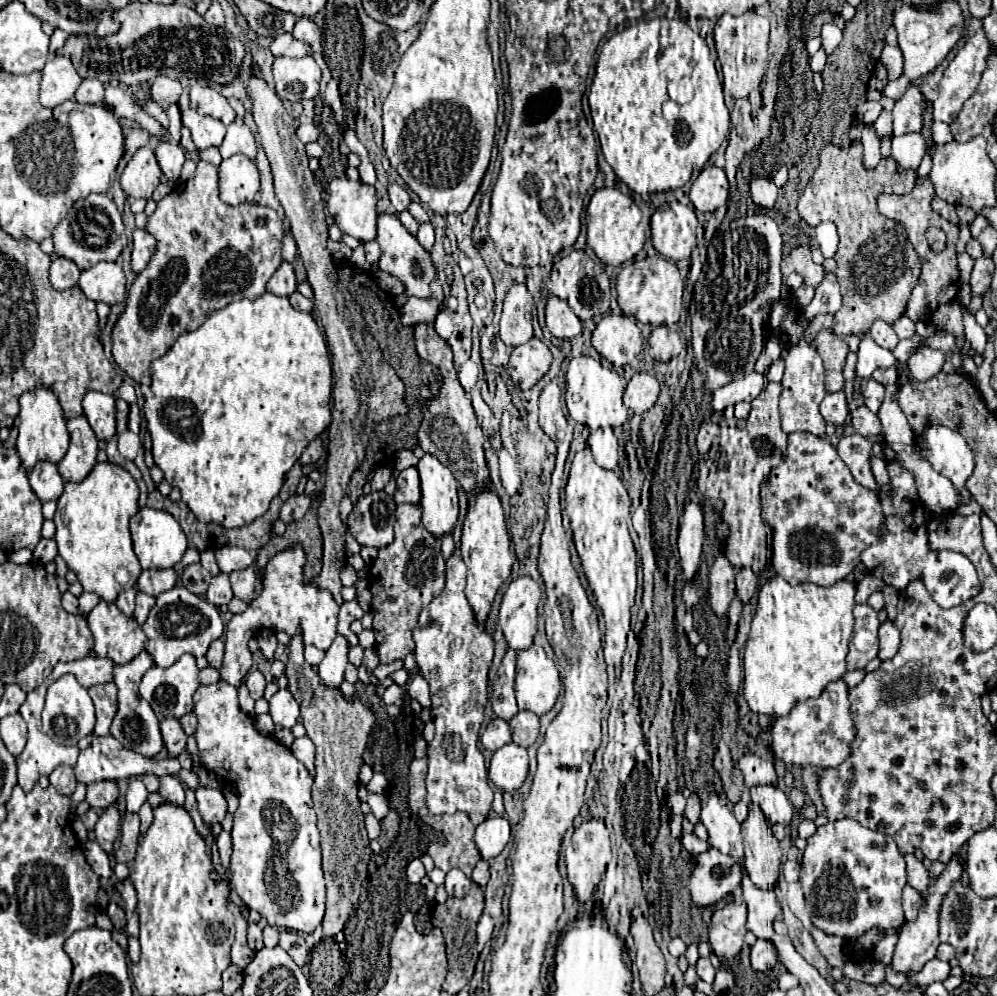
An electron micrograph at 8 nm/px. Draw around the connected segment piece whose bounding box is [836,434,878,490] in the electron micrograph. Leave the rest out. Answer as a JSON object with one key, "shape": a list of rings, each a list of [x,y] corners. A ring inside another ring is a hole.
{"shape":[[[860,434],[842,436],[842,440],[836,446],[838,456],[844,460],[848,470],[852,472],[854,480],[862,484],[864,488],[876,490],[878,484],[870,472],[870,454],[872,454],[872,442]]]}

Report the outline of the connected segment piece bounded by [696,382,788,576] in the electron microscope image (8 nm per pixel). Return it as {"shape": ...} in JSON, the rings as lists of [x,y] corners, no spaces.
{"shape":[[[768,382],[766,388],[752,400],[752,410],[746,420],[744,430],[722,430],[718,424],[704,423],[696,436],[696,443],[712,443],[700,446],[700,458],[712,448],[712,456],[700,464],[696,486],[706,498],[722,498],[724,510],[722,520],[728,524],[730,532],[724,540],[724,556],[732,566],[752,568],[756,576],[768,568],[772,558],[772,528],[762,520],[760,514],[760,484],[768,480],[768,472],[784,462],[788,436],[780,428],[780,384]]]}

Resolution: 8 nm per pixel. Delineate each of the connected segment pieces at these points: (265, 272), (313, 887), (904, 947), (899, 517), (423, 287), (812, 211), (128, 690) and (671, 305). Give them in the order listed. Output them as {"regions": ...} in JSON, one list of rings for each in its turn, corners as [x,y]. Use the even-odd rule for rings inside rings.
{"regions":[[[[198,162],[196,176],[180,182],[166,198],[158,202],[154,214],[148,216],[146,230],[156,238],[156,252],[148,266],[136,276],[128,290],[126,310],[112,328],[112,356],[116,364],[138,384],[150,384],[148,368],[152,360],[166,354],[180,332],[196,330],[214,310],[234,300],[256,300],[266,292],[266,282],[282,264],[282,238],[286,226],[274,208],[262,204],[230,206],[220,200],[218,168]]],[[[224,680],[210,686],[200,686],[194,694],[194,712],[198,716],[198,728],[194,736],[198,742],[202,766],[214,772],[218,778],[234,782],[240,798],[232,828],[232,888],[236,888],[238,896],[248,904],[248,908],[260,912],[260,916],[266,918],[270,926],[290,928],[300,934],[314,932],[322,924],[326,904],[326,884],[320,864],[320,836],[310,796],[314,778],[284,744],[276,742],[276,738],[262,736],[254,728],[252,718],[238,706],[236,686],[230,686]]],[[[958,856],[952,858],[948,864],[946,864],[946,870],[936,878],[934,886],[930,888],[930,896],[928,900],[922,904],[922,910],[916,918],[916,922],[906,922],[902,926],[902,932],[900,932],[900,938],[898,938],[898,944],[896,944],[896,950],[894,950],[894,956],[892,956],[892,964],[890,968],[894,972],[900,972],[900,974],[908,974],[908,972],[918,972],[924,968],[926,962],[930,962],[936,954],[936,948],[938,948],[938,910],[940,910],[940,904],[942,904],[942,898],[944,894],[948,892],[950,888],[950,882],[958,880],[962,876],[962,866],[958,862]]],[[[896,460],[886,462],[886,470],[890,476],[890,492],[880,492],[880,504],[884,512],[884,524],[876,544],[870,544],[862,554],[860,562],[866,566],[866,572],[884,580],[884,584],[894,586],[898,592],[912,580],[920,580],[934,602],[942,608],[954,608],[960,602],[976,596],[980,592],[980,582],[976,576],[976,568],[972,562],[958,552],[952,550],[932,550],[928,548],[926,524],[928,516],[918,496],[918,486],[914,476],[900,466]]],[[[388,214],[378,216],[376,242],[380,244],[382,256],[380,256],[380,260],[378,260],[378,264],[374,268],[370,266],[370,272],[372,270],[382,270],[382,272],[388,272],[388,274],[400,278],[410,288],[410,296],[432,296],[430,282],[432,282],[432,278],[436,274],[436,268],[432,264],[430,252],[424,250],[418,244],[418,240],[406,232],[406,228],[400,224],[398,216],[388,216]]],[[[852,142],[848,148],[840,148],[834,144],[826,144],[822,154],[820,154],[820,166],[814,172],[814,176],[810,178],[804,194],[800,196],[798,202],[798,214],[802,216],[802,220],[806,224],[820,224],[820,222],[834,222],[840,234],[840,246],[838,252],[834,256],[836,260],[836,276],[838,282],[842,286],[842,308],[834,314],[834,326],[832,332],[836,336],[850,336],[850,334],[866,334],[868,328],[872,326],[874,320],[886,320],[890,324],[894,324],[906,310],[908,298],[912,288],[918,284],[920,278],[920,268],[922,268],[922,260],[916,254],[916,250],[912,248],[906,228],[900,222],[888,220],[886,216],[882,216],[876,208],[876,196],[880,192],[898,192],[898,194],[906,194],[916,186],[918,174],[916,170],[902,170],[898,168],[898,162],[894,158],[882,158],[880,164],[872,170],[864,168],[864,150],[860,142]]],[[[144,650],[140,652],[140,656],[136,656],[134,660],[130,660],[128,664],[122,664],[122,666],[116,666],[114,668],[114,684],[118,686],[118,712],[116,712],[116,718],[112,722],[112,736],[116,736],[126,748],[132,748],[134,752],[140,752],[142,756],[150,756],[154,758],[164,742],[162,742],[162,736],[160,736],[160,728],[158,728],[158,718],[154,714],[154,710],[150,708],[150,704],[146,700],[142,700],[140,692],[138,692],[138,684],[144,676],[144,672],[154,666],[154,660],[150,658],[150,654]]],[[[646,256],[644,260],[636,260],[630,266],[624,266],[616,278],[618,306],[622,308],[622,312],[632,314],[636,316],[636,320],[652,326],[674,326],[678,322],[682,310],[682,290],[684,280],[678,274],[676,264],[658,256]]]]}

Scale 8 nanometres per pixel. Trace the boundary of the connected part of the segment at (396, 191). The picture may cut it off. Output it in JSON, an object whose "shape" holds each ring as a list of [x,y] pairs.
{"shape":[[[390,184],[388,186],[388,196],[390,196],[390,202],[396,208],[396,212],[404,212],[408,208],[408,204],[410,204],[408,192],[398,184]]]}

